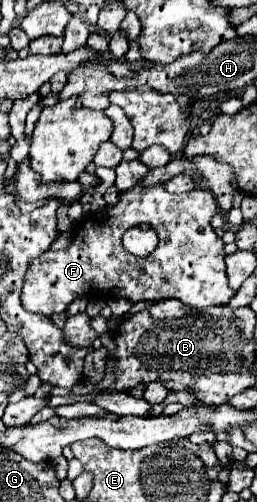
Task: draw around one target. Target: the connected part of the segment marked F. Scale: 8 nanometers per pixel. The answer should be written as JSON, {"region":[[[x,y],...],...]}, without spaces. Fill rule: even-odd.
{"region":[[[165,184],[135,186],[131,190],[125,190],[119,194],[117,204],[105,206],[101,212],[97,212],[97,216],[91,222],[75,228],[77,236],[73,238],[69,248],[63,248],[57,252],[47,250],[29,266],[23,294],[21,294],[23,308],[35,314],[53,316],[63,312],[67,304],[71,304],[75,298],[99,296],[99,294],[121,296],[121,298],[127,298],[129,302],[157,302],[161,298],[175,298],[193,310],[227,304],[235,292],[229,290],[227,286],[223,240],[215,234],[211,226],[211,218],[215,214],[217,214],[217,202],[209,190],[195,188],[189,194],[175,194],[175,196],[165,190]],[[143,222],[151,224],[159,234],[159,246],[147,258],[139,258],[125,252],[121,244],[123,232]]]}

